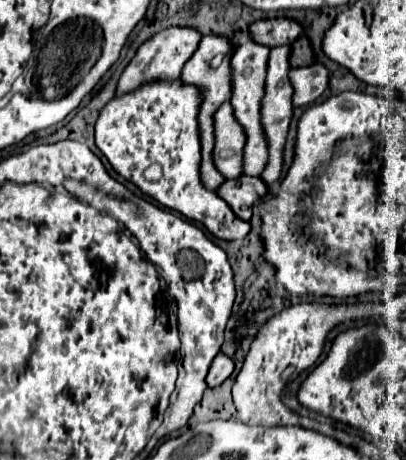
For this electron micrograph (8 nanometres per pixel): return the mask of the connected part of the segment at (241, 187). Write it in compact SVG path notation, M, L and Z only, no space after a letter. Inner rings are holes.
M240 177L240 179L228 179L218 187L218 197L222 197L230 209L244 221L250 221L252 217L252 205L256 199L266 195L266 185L260 177Z

